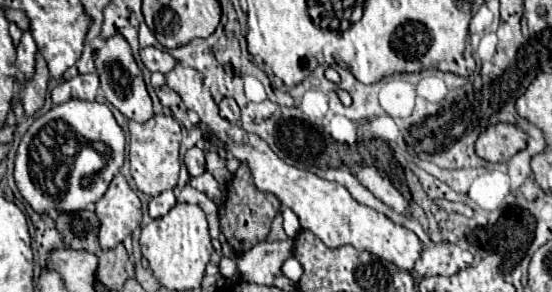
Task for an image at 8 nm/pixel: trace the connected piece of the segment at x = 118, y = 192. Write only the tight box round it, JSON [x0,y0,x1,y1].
[95,173,141,251]

